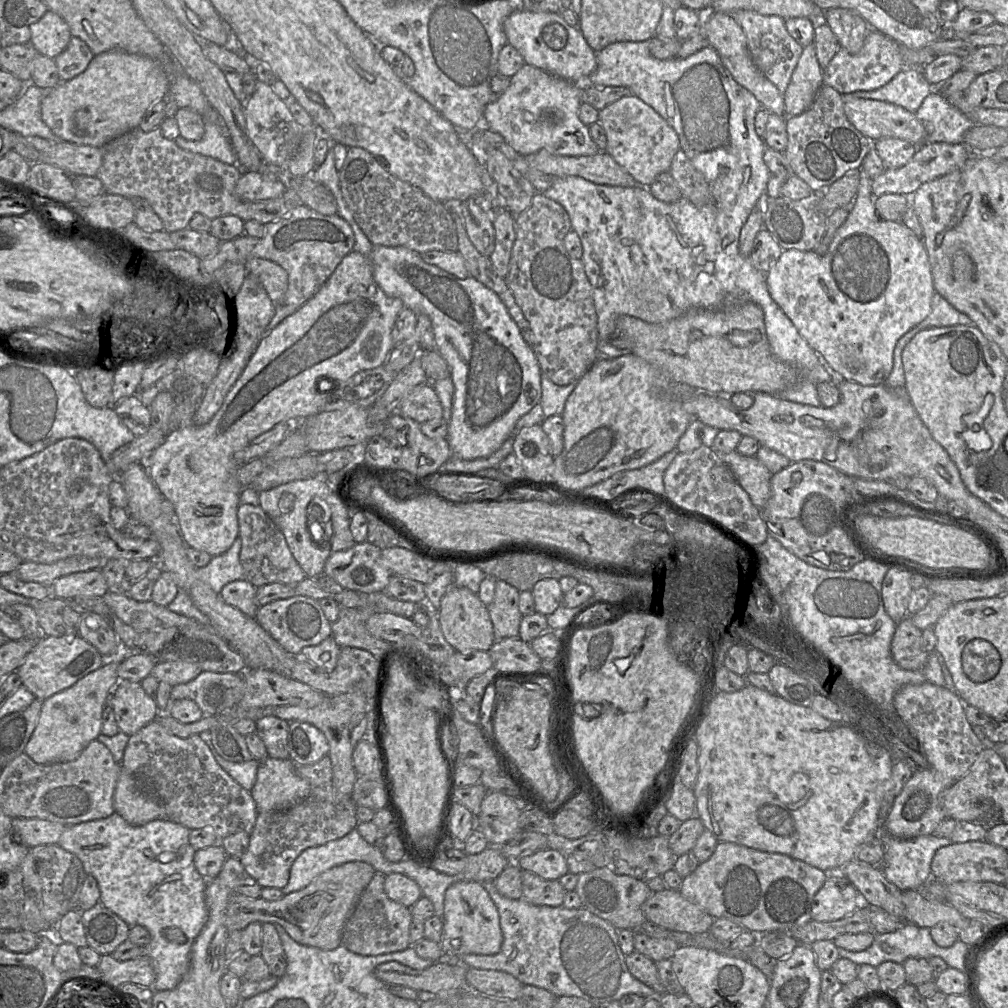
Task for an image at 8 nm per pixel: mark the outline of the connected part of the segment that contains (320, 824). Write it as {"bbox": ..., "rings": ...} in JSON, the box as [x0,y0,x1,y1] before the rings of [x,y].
{"bbox":[239,755,358,889],"rings":[[[328,755],[314,764],[296,766],[296,771],[309,781],[309,795],[285,810],[258,812],[248,849],[239,859],[261,887],[282,889],[288,883],[293,862],[305,849],[341,838],[358,825],[357,805],[351,795],[341,796],[333,787],[332,764]]]}

